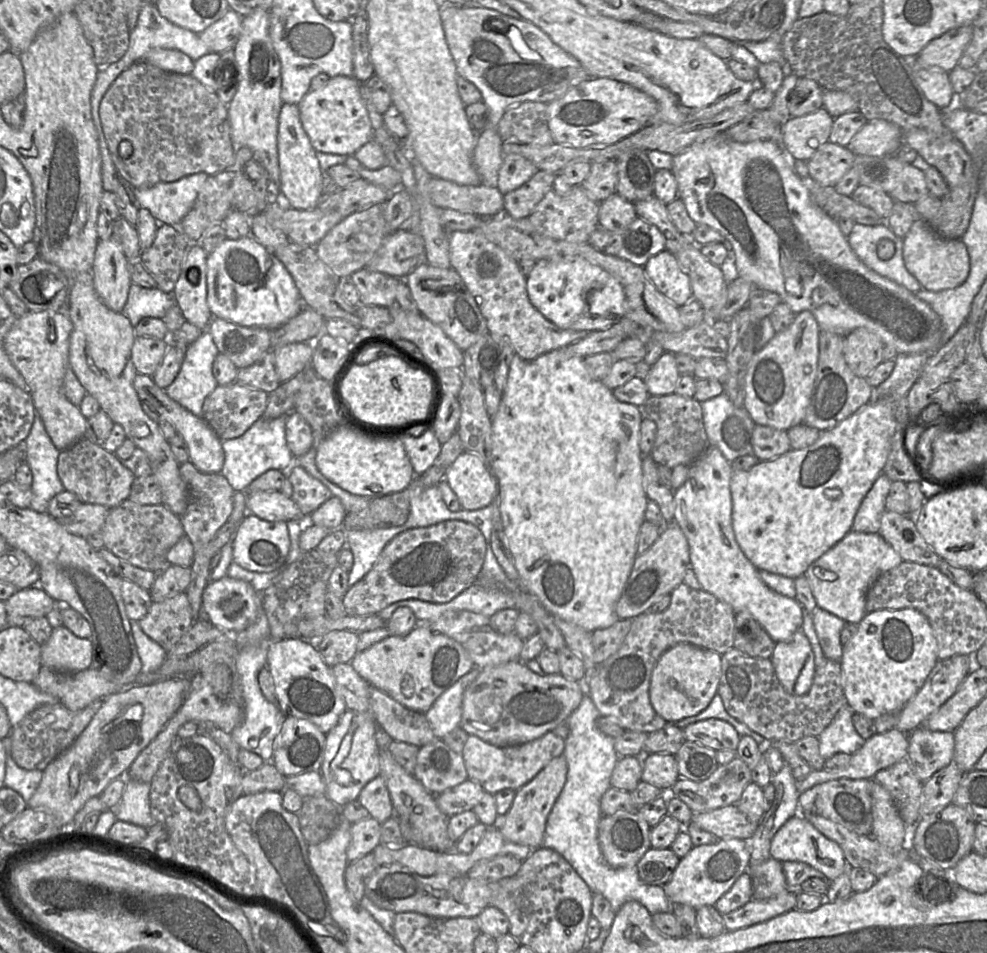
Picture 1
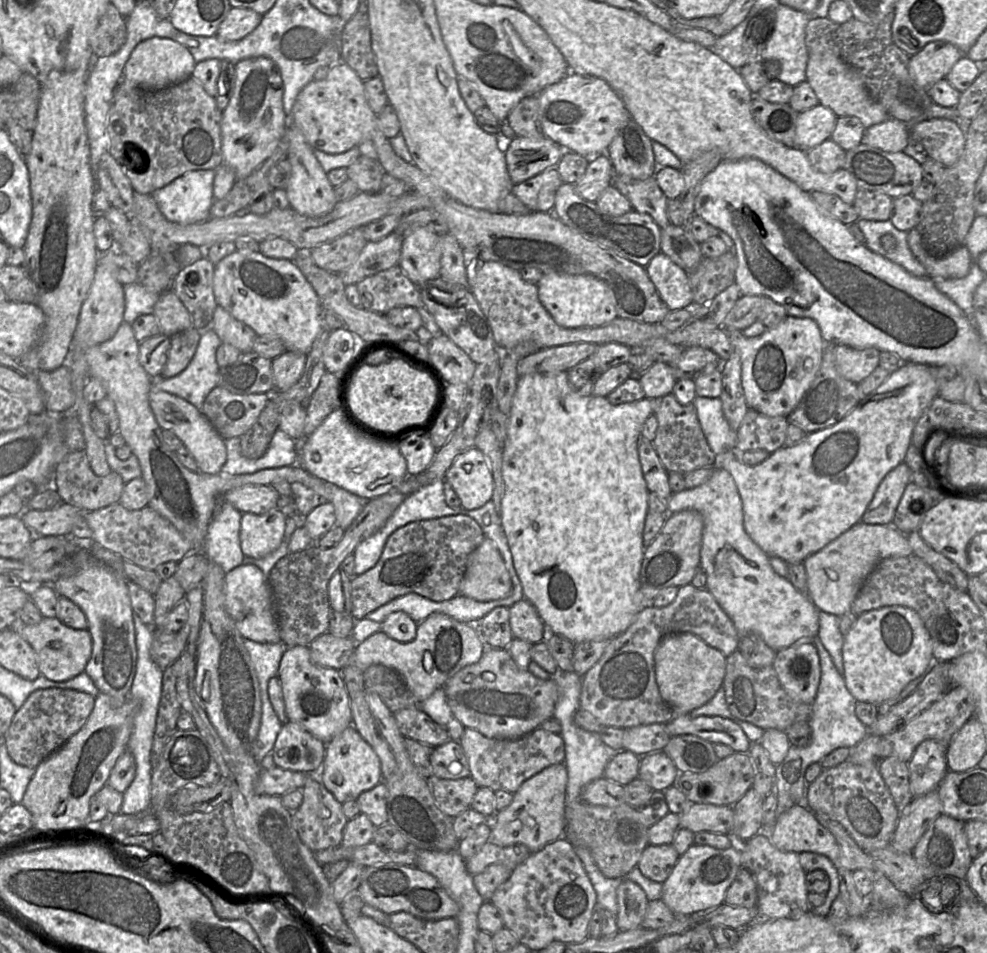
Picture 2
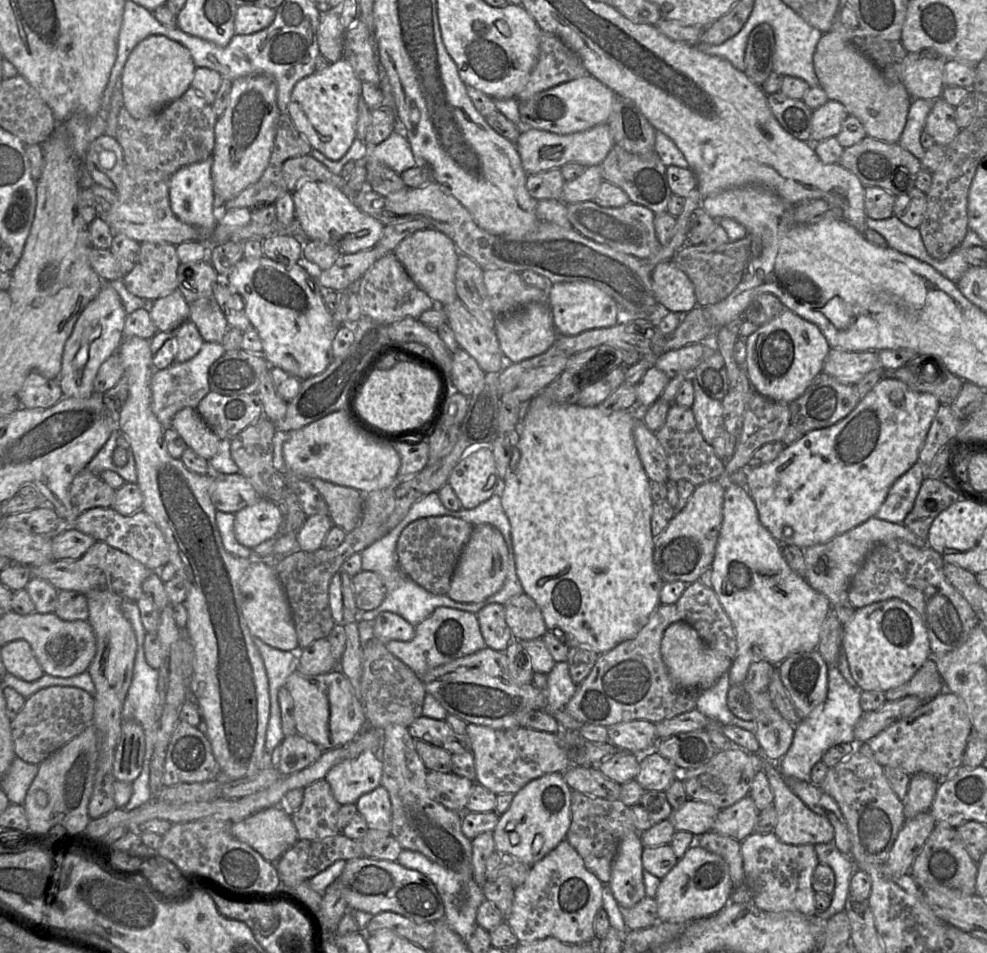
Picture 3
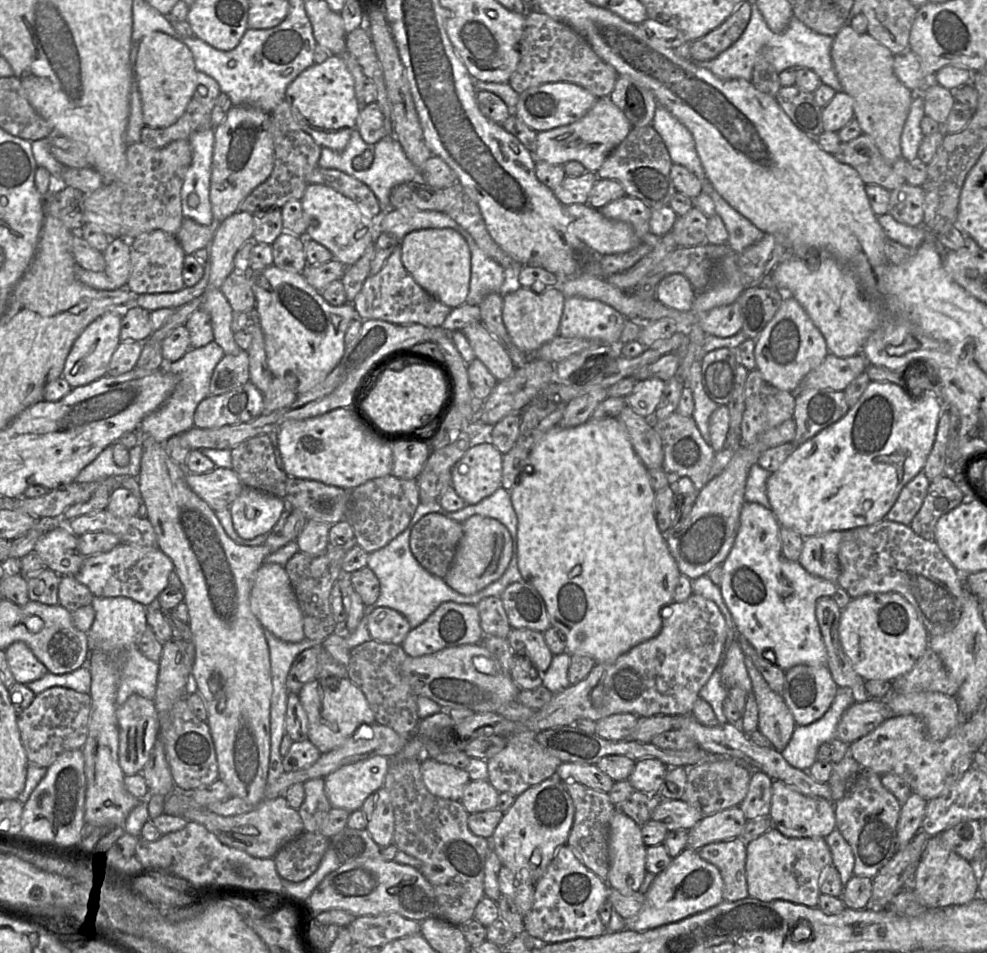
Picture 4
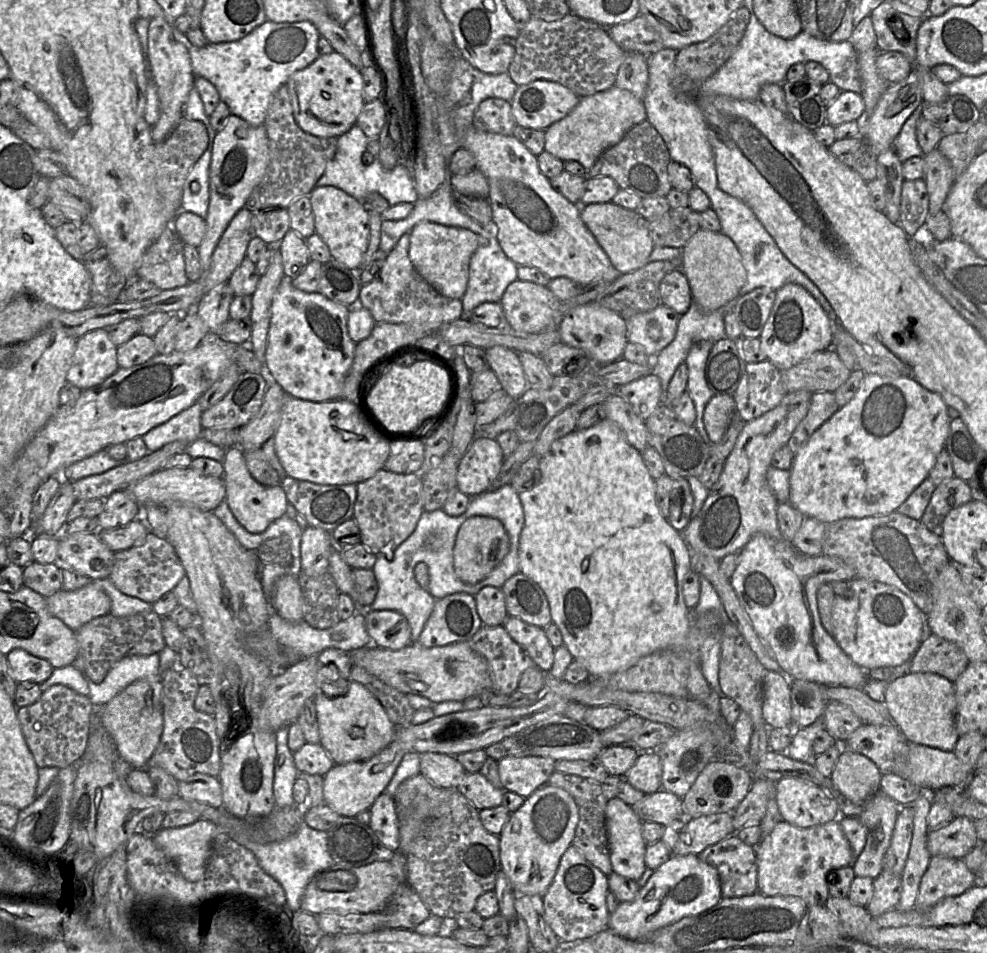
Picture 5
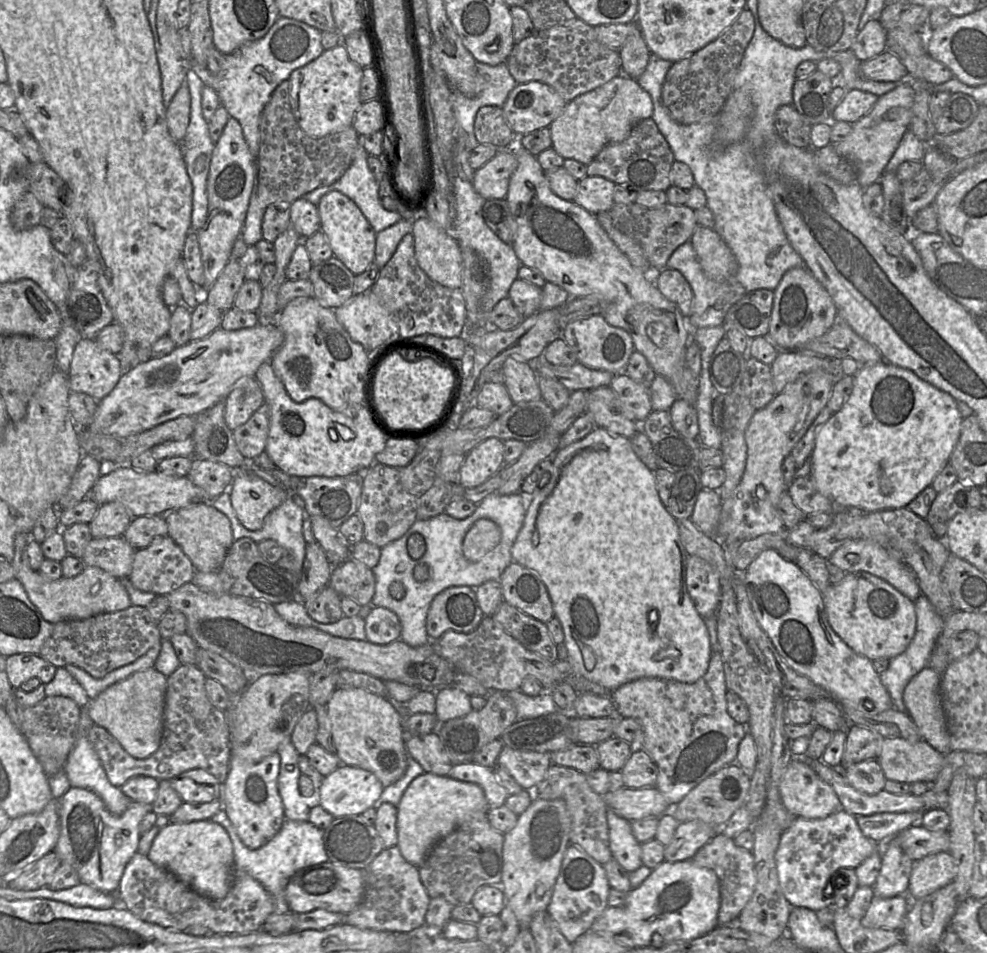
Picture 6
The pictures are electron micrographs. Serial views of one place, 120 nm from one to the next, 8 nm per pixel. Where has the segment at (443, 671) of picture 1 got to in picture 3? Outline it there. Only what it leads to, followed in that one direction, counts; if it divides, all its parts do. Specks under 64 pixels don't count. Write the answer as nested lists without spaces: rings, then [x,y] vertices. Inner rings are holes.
[[[439,607],[415,626],[415,635],[410,641],[387,641],[385,648],[408,666],[421,680],[431,669],[473,654],[486,647],[480,631],[477,614],[458,609]]]

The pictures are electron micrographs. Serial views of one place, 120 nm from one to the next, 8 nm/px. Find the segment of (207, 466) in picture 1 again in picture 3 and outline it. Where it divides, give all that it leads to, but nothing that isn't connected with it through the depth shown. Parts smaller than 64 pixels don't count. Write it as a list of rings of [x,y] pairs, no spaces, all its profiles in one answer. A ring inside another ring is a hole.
[[[185,407],[178,411],[171,422],[173,428],[188,448],[210,461],[219,451],[221,440],[214,434],[196,409]]]

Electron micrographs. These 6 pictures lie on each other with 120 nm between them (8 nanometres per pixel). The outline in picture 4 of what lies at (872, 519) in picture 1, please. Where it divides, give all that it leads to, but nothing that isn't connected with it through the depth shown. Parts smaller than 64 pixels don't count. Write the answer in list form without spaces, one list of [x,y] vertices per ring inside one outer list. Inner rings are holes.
[[[923,470],[918,473],[903,487],[885,519],[910,525],[923,504],[930,482]]]

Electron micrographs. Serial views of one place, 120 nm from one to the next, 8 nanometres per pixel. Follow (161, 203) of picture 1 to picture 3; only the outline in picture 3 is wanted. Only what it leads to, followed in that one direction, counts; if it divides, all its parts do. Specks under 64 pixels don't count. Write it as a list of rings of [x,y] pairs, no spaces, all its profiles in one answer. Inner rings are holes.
[[[211,156],[204,161],[183,166],[171,175],[169,182],[169,200],[172,212],[179,220],[198,228],[202,234],[203,239],[196,241],[202,242],[207,248],[206,258],[203,260],[210,258],[209,254],[213,246],[212,233],[217,224],[218,216],[218,211],[214,208],[212,165],[213,157]],[[185,200],[189,202],[188,209],[184,206]]]

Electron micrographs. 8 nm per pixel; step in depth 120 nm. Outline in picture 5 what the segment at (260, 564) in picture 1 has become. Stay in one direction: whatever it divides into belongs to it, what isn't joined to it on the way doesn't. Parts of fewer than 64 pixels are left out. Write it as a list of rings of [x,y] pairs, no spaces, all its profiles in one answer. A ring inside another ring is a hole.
[[[238,446],[226,450],[222,461],[223,480],[226,487],[226,501],[237,521],[250,533],[264,532],[275,520],[282,517],[287,509],[288,501],[285,491],[279,486],[267,487],[258,483],[250,474],[244,452]]]

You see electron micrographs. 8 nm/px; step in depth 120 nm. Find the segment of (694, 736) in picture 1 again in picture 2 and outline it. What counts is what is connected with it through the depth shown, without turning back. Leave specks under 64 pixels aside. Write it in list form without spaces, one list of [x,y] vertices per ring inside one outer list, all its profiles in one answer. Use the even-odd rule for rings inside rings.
[[[690,714],[675,715],[666,724],[671,737],[694,735],[712,744],[725,744],[736,753],[747,753],[751,741],[737,724],[720,716],[691,717]]]

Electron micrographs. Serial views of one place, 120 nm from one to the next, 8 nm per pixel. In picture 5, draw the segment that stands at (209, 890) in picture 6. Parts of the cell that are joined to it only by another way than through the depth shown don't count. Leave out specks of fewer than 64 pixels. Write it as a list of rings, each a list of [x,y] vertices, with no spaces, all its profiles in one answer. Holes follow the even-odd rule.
[[[210,821],[176,828],[162,828],[153,838],[154,843],[177,865],[183,877],[190,882],[201,880],[211,855],[212,841],[218,828]]]

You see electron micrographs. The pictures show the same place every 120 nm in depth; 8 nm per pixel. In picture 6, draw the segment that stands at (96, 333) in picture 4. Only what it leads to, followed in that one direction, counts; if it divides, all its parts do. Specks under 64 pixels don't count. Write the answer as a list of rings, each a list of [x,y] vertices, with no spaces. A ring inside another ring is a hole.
[[[81,338],[73,352],[69,387],[100,401],[115,388],[123,372],[118,355],[101,348],[94,339]]]

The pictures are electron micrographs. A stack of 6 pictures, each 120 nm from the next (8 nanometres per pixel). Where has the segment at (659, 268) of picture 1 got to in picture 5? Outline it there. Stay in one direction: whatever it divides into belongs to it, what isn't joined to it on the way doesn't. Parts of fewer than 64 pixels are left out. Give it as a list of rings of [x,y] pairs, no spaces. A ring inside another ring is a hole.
[[[676,269],[664,276],[660,284],[661,304],[673,309],[679,315],[688,312],[692,304],[689,281],[681,269]]]

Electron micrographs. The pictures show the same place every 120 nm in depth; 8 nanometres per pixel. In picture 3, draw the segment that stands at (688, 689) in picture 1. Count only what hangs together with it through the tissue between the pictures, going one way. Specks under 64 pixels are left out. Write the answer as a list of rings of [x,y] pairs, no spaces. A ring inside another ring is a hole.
[[[685,621],[673,623],[665,630],[661,655],[670,676],[680,686],[700,692],[712,687],[723,674],[728,673],[732,664],[724,654],[710,648]]]

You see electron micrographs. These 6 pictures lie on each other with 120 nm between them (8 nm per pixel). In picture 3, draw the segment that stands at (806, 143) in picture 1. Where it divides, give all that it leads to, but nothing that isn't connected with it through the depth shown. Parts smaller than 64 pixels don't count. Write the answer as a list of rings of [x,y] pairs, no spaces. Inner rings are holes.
[[[828,100],[815,109],[811,119],[811,143],[836,137],[841,131],[842,123],[848,116],[844,105],[835,100]]]

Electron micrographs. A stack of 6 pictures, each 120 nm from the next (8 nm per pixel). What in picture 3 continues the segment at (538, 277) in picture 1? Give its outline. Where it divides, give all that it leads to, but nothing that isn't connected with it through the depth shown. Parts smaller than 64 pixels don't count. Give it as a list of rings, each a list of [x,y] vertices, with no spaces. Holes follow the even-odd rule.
[[[586,283],[551,284],[547,290],[547,306],[559,336],[576,336],[588,330],[613,327],[623,318],[609,295]]]

